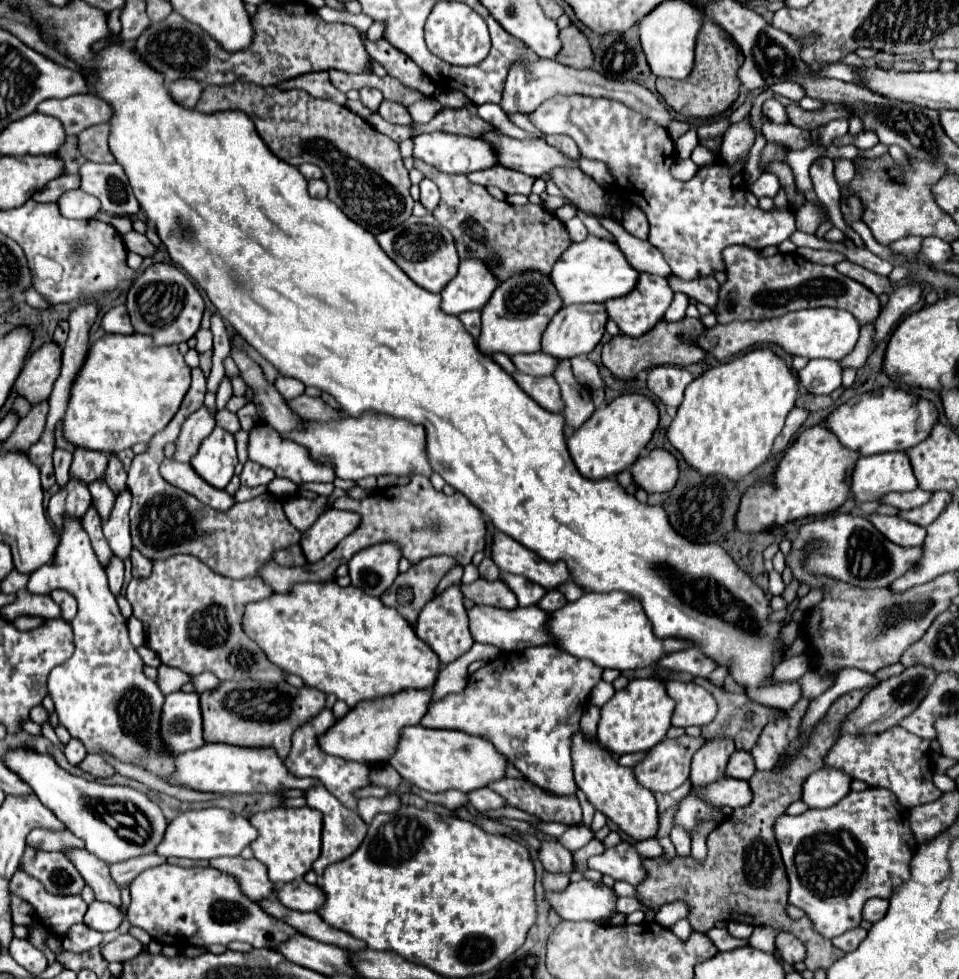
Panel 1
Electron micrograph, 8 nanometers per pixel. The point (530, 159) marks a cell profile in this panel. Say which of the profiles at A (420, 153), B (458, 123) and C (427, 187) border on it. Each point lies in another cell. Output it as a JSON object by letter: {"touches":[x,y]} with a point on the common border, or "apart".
{"A":{"touches":[490,145]},"B":{"touches":[484,132]},"C":"apart"}

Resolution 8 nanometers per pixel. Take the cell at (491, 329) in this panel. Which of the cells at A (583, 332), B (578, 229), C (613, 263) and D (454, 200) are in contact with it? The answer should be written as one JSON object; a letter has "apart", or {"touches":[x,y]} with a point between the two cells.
{"A":{"touches":[547,325]},"B":"apart","C":{"touches":[556,289]},"D":{"touches":[525,271]}}

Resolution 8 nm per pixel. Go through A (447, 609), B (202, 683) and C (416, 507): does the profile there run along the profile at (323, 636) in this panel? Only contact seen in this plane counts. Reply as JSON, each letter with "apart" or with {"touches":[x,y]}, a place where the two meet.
{"A":{"touches":[427,644]},"B":"apart","C":{"touches":[303,581]}}

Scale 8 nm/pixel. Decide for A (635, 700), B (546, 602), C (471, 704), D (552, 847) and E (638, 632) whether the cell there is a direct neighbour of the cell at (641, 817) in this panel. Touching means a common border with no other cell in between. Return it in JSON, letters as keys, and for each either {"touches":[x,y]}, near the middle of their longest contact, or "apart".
{"A":{"touches":[605,749]},"B":"apart","C":{"touches":[572,760]},"D":"apart","E":"apart"}

